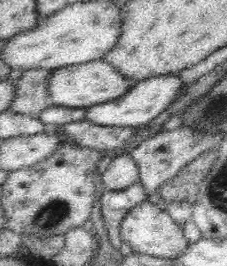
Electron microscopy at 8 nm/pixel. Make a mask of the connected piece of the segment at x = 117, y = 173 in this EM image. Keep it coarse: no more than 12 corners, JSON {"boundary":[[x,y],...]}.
{"boundary":[[129,154],[115,155],[101,180],[120,191],[138,182]]}

